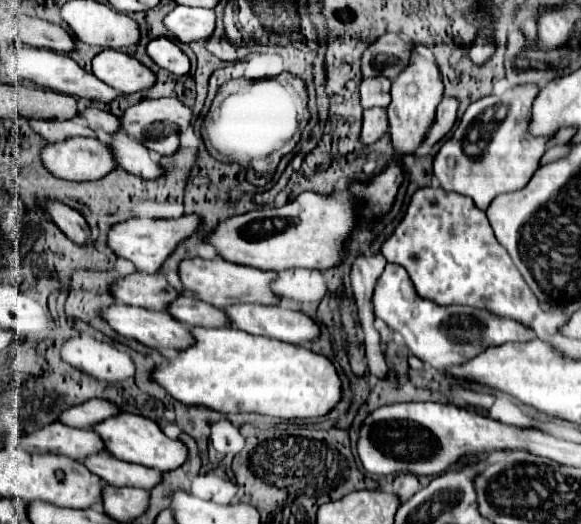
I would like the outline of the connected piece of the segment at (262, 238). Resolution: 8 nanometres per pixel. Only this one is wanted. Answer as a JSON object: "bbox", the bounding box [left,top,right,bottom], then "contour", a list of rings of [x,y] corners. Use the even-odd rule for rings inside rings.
{"bbox":[204,162,402,270],"contour":[[[400,162],[390,164],[384,174],[380,174],[378,178],[374,178],[370,182],[370,186],[362,186],[362,184],[350,184],[350,188],[346,192],[336,190],[332,196],[320,196],[316,192],[302,192],[298,194],[294,200],[286,202],[284,206],[276,206],[276,208],[260,208],[260,210],[252,210],[240,216],[230,216],[230,218],[222,218],[218,222],[218,226],[204,236],[204,242],[214,246],[218,250],[218,254],[234,264],[244,264],[244,266],[254,266],[260,270],[286,270],[286,268],[310,268],[310,270],[328,270],[332,266],[336,266],[342,260],[342,252],[340,252],[340,244],[342,240],[348,236],[348,232],[356,226],[356,204],[358,200],[364,202],[364,220],[372,220],[384,212],[390,210],[396,190],[402,182],[402,170],[398,166]]]}

